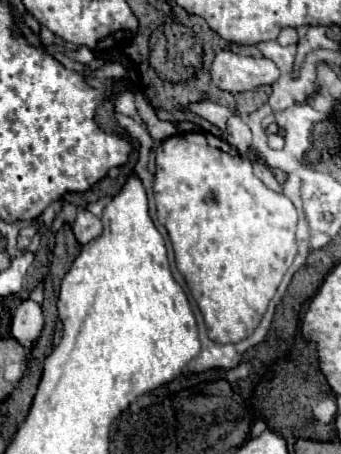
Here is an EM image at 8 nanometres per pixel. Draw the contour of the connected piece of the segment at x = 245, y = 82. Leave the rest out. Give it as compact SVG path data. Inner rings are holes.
M229 50L215 54L211 66L211 80L217 88L235 92L247 92L263 84L273 84L279 78L279 68L267 58L239 56Z

